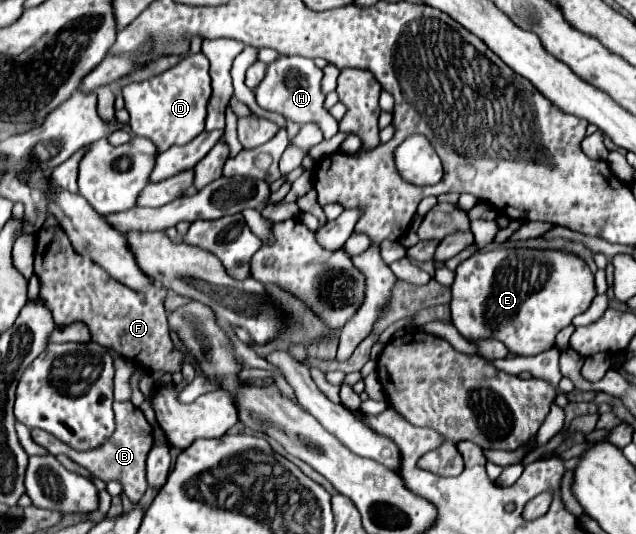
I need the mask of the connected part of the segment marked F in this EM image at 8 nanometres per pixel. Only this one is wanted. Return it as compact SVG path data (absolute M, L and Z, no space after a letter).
M56 225L38 231L34 273L40 279L38 297L52 311L54 323L58 327L84 321L90 327L92 341L126 359L132 359L146 371L166 371L174 375L182 369L186 357L174 347L170 339L170 327L164 311L164 287L150 285L144 291L134 291L122 285L120 281L112 279L98 263L76 253L64 231L60 231Z

